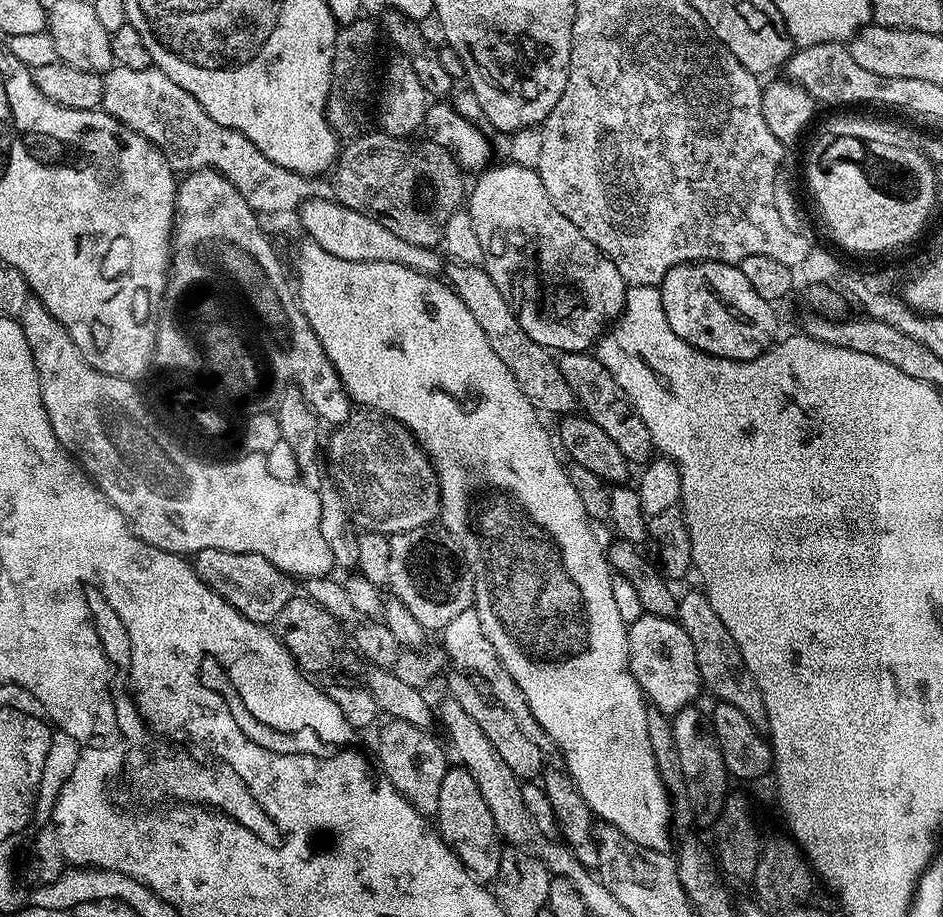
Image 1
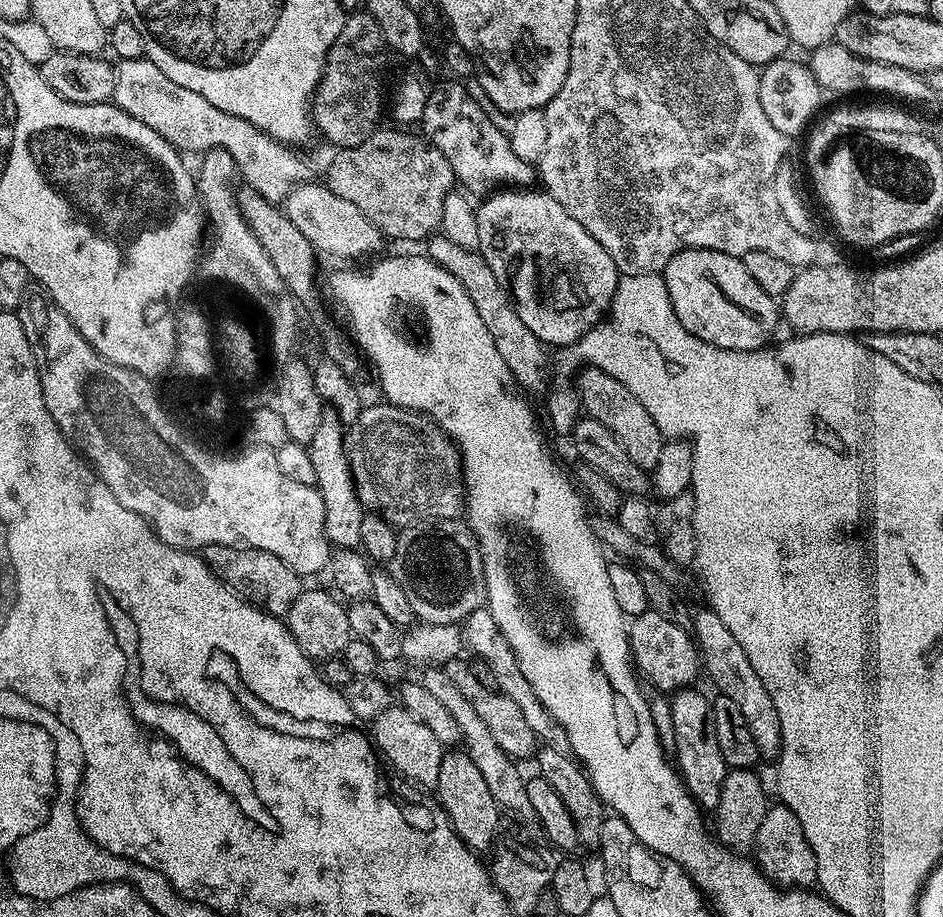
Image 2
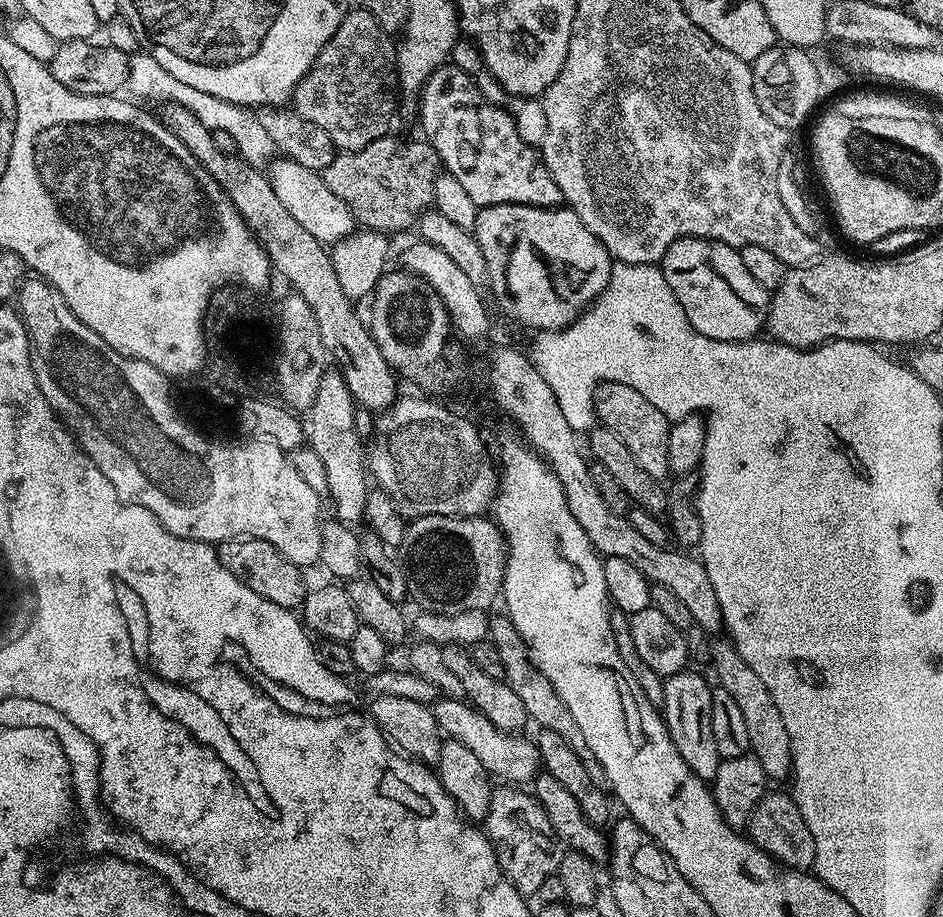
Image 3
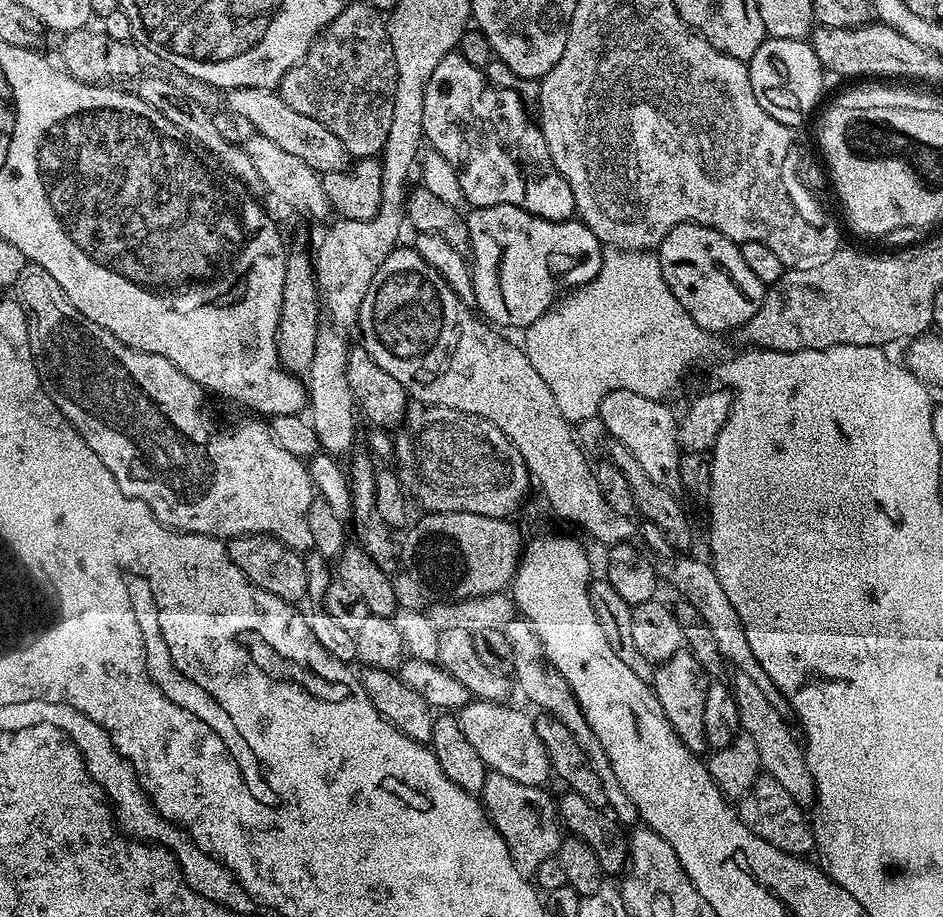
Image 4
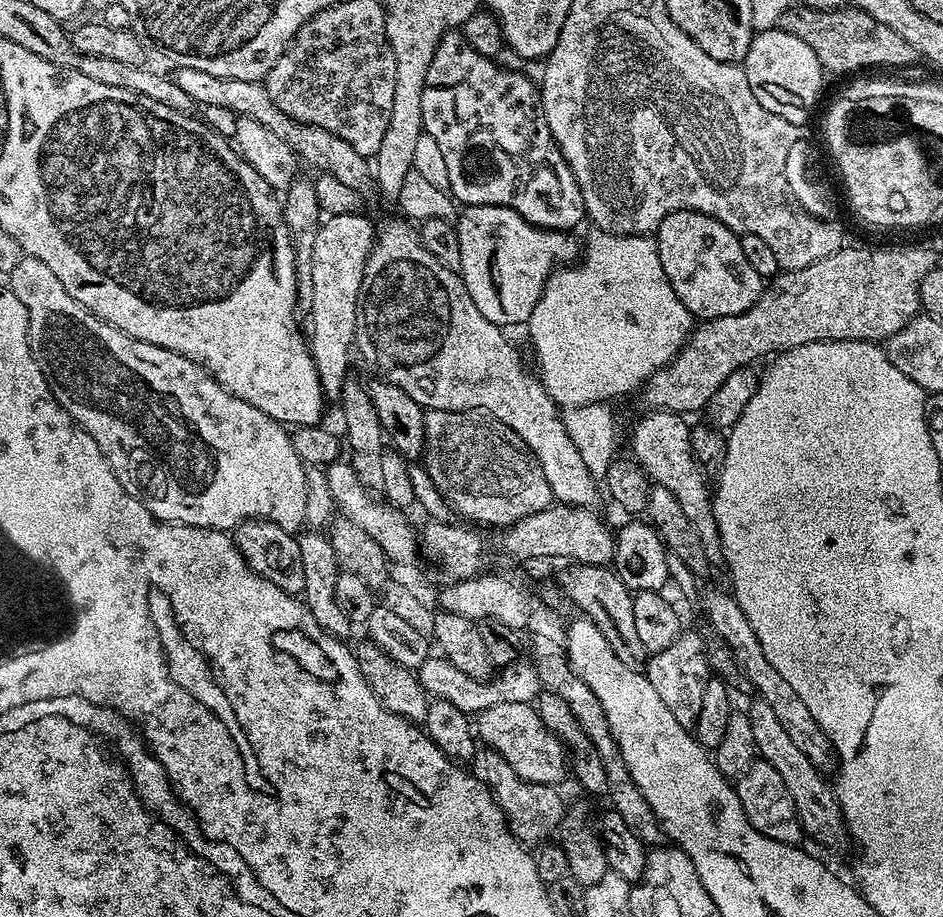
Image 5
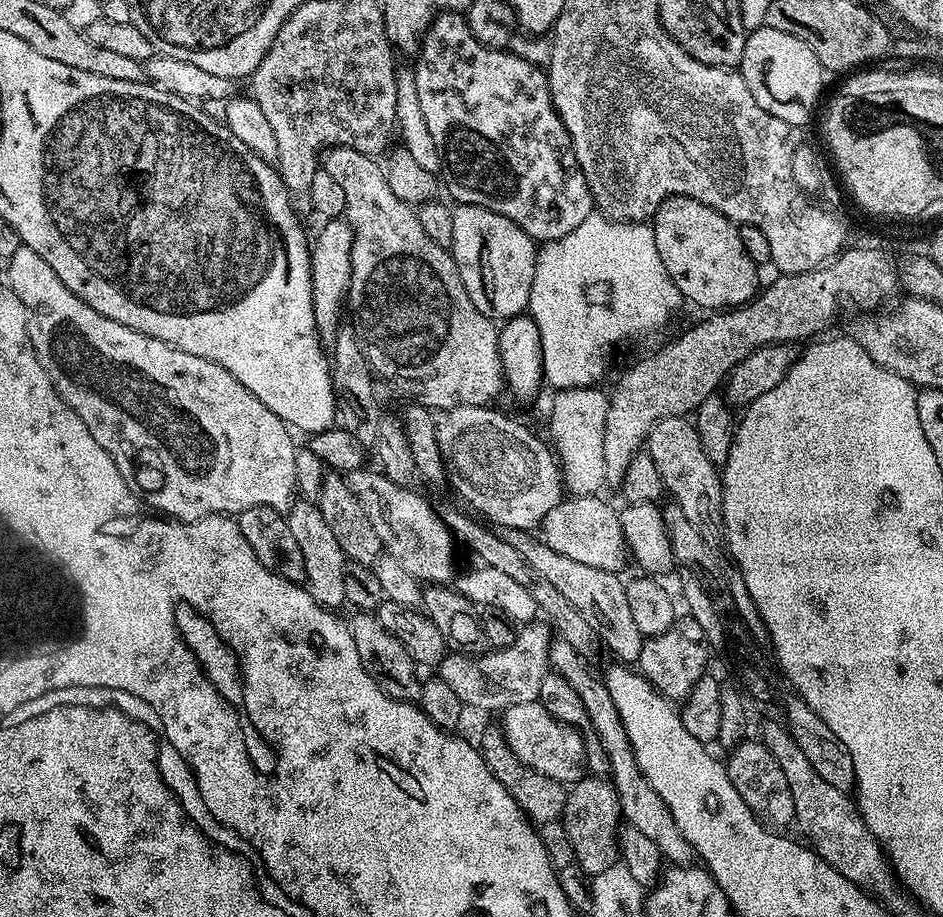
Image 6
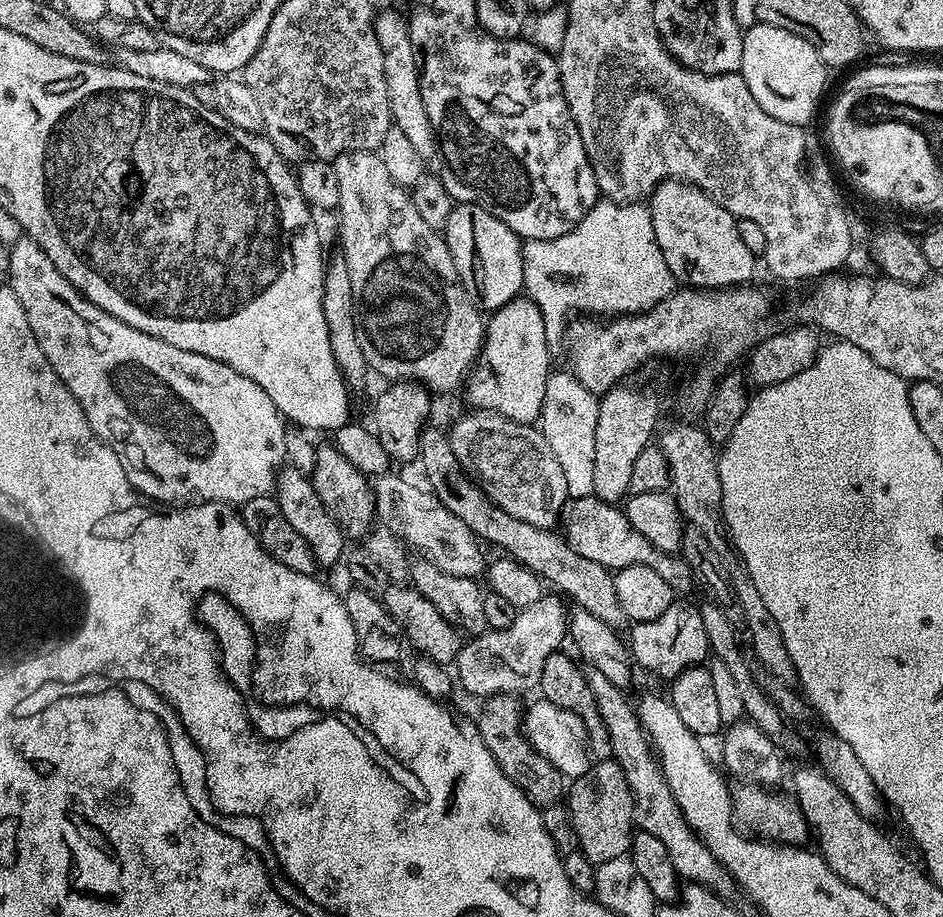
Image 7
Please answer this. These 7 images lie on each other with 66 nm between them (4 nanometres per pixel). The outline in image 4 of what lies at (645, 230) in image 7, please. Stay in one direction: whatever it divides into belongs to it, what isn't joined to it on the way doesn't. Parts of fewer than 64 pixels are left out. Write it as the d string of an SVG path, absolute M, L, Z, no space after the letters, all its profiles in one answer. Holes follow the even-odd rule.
M652 250L646 252L605 251L600 273L590 283L585 284L584 287L573 289L570 293L563 295L560 300L553 304L550 311L547 311L542 318L536 319L530 327L525 329L523 336L525 338L524 340L522 339L522 347L527 357L530 358L531 365L541 375L542 380L546 382L546 386L550 387L550 392L557 399L559 410L562 411L563 416L572 424L580 424L593 419L597 415L602 400L604 400L608 393L618 389L630 390L630 386L628 386L628 370L612 370L612 368L648 368L648 380L644 380L644 388L640 388L640 395L645 395L646 398L654 400L668 398L666 396L670 395L683 382L684 375L711 350L713 340L709 333L696 325L694 318L690 318L690 314L686 314L682 302L678 302L678 298L674 298L670 286L666 286L666 282L662 278L660 257Z

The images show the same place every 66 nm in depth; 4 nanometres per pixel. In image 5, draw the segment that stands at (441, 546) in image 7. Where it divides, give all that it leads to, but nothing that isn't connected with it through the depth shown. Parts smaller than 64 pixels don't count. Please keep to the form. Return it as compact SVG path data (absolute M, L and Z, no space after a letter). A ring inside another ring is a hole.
M337 462L327 465L327 475L329 478L330 494L333 495L335 507L352 523L362 526L382 546L385 556L393 565L408 564L418 556L418 532L408 525L408 520L403 511L393 507L387 502L379 504L376 500L371 500L369 489L365 488L362 482L358 482L358 474L354 474L351 463Z

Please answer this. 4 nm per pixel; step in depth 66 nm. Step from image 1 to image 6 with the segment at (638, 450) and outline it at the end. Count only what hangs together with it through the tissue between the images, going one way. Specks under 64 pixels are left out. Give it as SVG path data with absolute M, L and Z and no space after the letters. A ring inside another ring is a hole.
M683 416L658 420L645 440L645 451L654 459L665 491L713 551L721 549L724 539L724 516L721 514L723 481L717 465L703 453L695 425Z

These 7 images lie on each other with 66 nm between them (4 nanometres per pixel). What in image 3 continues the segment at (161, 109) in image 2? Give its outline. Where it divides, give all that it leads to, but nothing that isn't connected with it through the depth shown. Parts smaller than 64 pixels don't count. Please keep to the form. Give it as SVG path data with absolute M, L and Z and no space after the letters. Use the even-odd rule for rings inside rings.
M145 52L135 53L129 59L128 82L126 88L127 91L130 90L131 93L129 93L129 95L131 97L142 102L148 102L144 100L158 100L160 101L160 104L180 104L193 112L200 124L211 129L213 132L227 132L227 134L238 144L238 148L236 148L237 153L241 155L248 164L254 164L257 166L265 165L268 161L273 159L273 156L277 151L276 143L274 143L270 134L263 129L260 117L253 109L241 104L228 103L224 99L214 98L212 94L207 94L202 92L202 90L197 90L194 86L187 85L186 82L179 82L178 78L174 77L174 74L167 73L162 66L159 66L154 58L150 58Z

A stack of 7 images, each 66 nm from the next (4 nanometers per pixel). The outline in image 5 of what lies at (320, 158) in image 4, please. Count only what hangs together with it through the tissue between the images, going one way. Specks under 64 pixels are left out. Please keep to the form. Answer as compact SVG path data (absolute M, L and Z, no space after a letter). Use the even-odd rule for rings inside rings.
M177 67L174 72L176 85L192 99L193 105L209 104L212 108L225 108L228 112L236 112L237 117L249 116L256 122L262 122L266 130L274 130L290 150L296 152L301 161L304 160L317 173L338 178L338 182L346 182L346 186L360 190L370 180L369 157L358 154L350 142L338 138L338 134L330 134L330 130L322 130L313 124L300 124L294 118L282 114L274 102L270 102L270 94L258 80L242 78L214 78L214 74L205 74L202 70Z

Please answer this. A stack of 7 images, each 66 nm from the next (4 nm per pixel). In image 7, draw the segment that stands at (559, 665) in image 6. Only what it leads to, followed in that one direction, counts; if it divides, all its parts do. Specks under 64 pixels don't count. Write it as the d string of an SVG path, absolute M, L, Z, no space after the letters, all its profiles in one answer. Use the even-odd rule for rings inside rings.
M588 668L586 675L590 690L594 694L594 702L598 702L598 714L602 722L606 722L606 730L610 733L612 755L616 764L622 766L622 774L626 774L626 782L630 786L635 827L660 839L662 846L666 846L666 854L670 854L670 862L674 862L677 876L712 889L717 896L731 897L732 888L734 892L732 876L686 822L670 786L664 780L660 762L654 755L652 741L640 724L640 717L633 701L631 704L624 697L625 689L614 686L614 682L610 682L610 678L604 677L600 671Z

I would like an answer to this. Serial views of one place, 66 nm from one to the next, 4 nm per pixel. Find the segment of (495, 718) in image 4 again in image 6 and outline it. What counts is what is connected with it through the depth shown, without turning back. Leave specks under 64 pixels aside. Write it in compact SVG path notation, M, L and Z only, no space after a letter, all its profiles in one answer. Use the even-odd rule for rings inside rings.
M539 700L518 702L518 706L503 709L503 716L502 731L506 742L523 764L565 786L575 784L586 775L582 738L569 724L558 722L558 718L554 718L550 710L542 707Z

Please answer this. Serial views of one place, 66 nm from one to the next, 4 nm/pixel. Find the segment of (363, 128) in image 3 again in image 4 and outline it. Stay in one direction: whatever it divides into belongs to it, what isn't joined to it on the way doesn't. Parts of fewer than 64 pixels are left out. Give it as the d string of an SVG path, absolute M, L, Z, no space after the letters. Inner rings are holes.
M362 2L345 3L342 14L324 27L316 41L306 50L306 54L280 79L278 91L286 106L322 122L346 146L349 157L379 157L384 150L386 134L390 134L390 121L394 115L394 90L396 89L396 67L394 66L394 46L390 46L390 34L385 17L377 10Z

